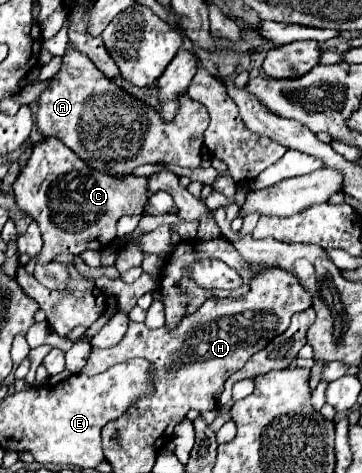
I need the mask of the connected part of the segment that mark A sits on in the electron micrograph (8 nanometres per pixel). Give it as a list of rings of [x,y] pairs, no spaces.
[[[75,48],[65,50],[61,70],[41,92],[37,104],[37,132],[43,138],[59,138],[91,168],[115,176],[129,176],[133,168],[157,160],[191,170],[201,164],[203,132],[209,126],[209,112],[203,104],[183,96],[175,120],[163,124],[157,110],[107,80],[95,64]]]

